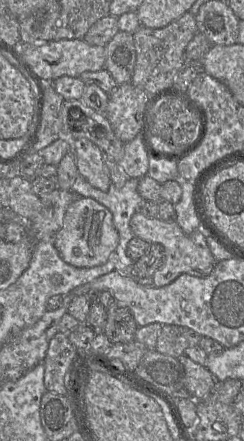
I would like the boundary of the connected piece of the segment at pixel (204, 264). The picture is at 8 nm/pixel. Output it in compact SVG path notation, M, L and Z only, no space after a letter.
M135 212L132 216L130 229L135 237L149 244L160 244L164 248L164 263L152 276L153 286L155 287L166 286L181 274L207 277L216 265L216 261L207 244L206 236L200 229L191 234L186 234L176 221L166 222L157 218L147 218L140 212Z

